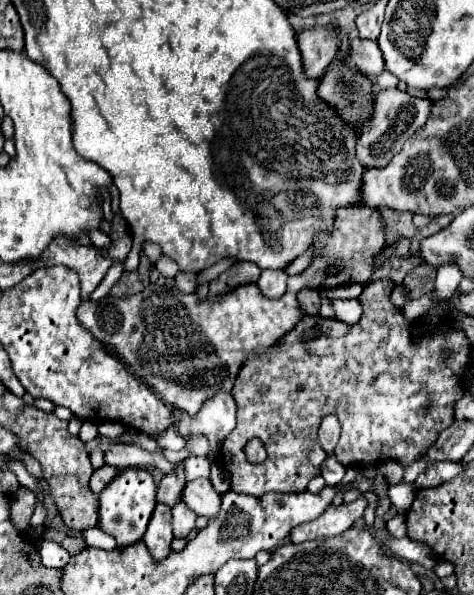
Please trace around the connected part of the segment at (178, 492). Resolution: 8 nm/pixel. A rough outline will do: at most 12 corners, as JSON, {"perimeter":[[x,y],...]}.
{"perimeter":[[182,465],[158,485],[158,501],[170,509],[182,501]]}

